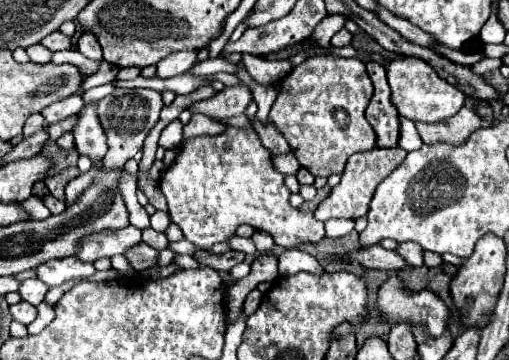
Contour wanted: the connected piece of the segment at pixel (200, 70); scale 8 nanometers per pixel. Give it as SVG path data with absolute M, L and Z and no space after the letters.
M216 57L216 59L206 59L206 61L196 63L188 73L192 73L192 75L212 75L212 73L218 73L218 71L234 73L236 71L236 65L224 61L222 57Z

